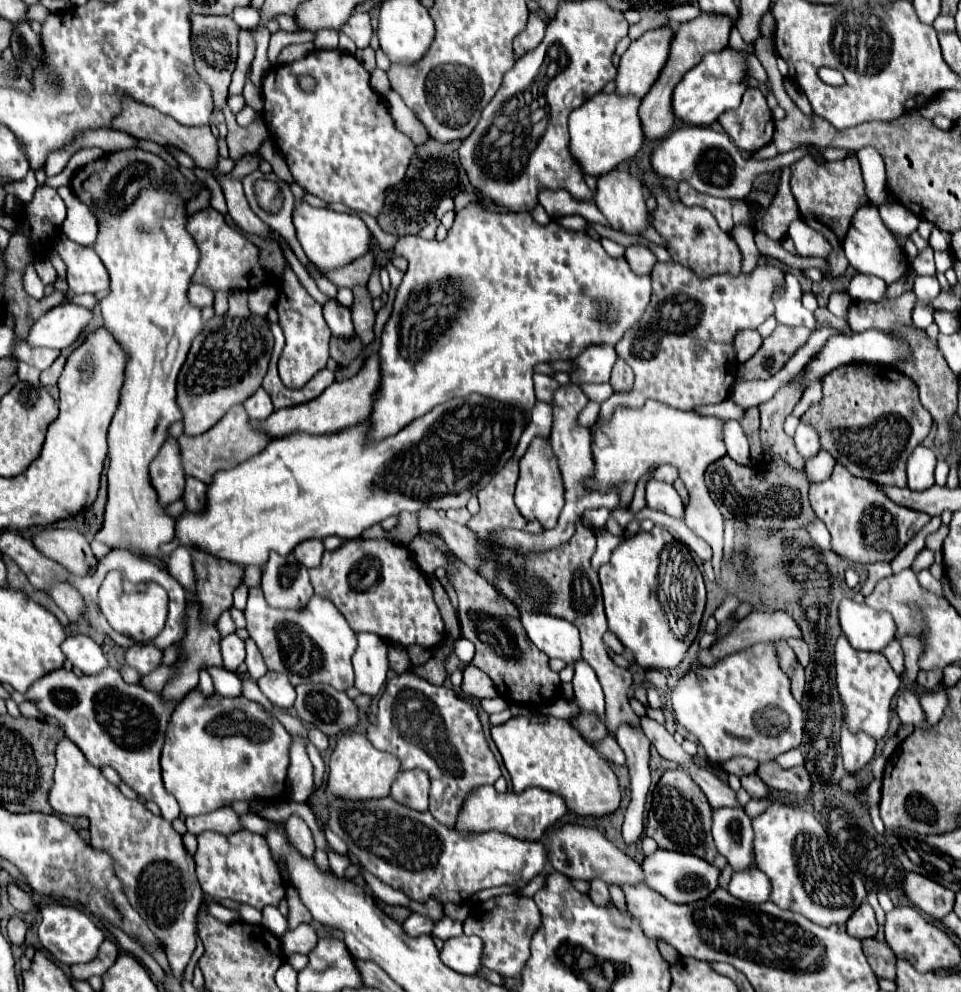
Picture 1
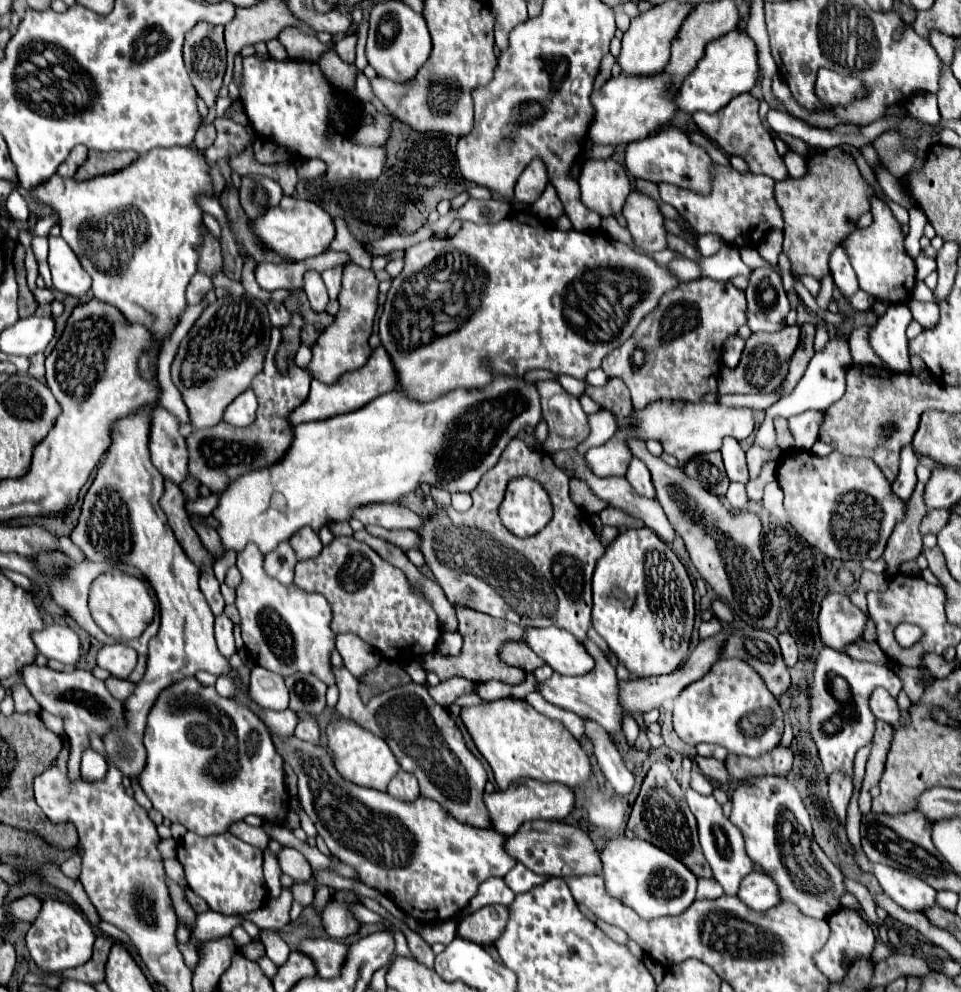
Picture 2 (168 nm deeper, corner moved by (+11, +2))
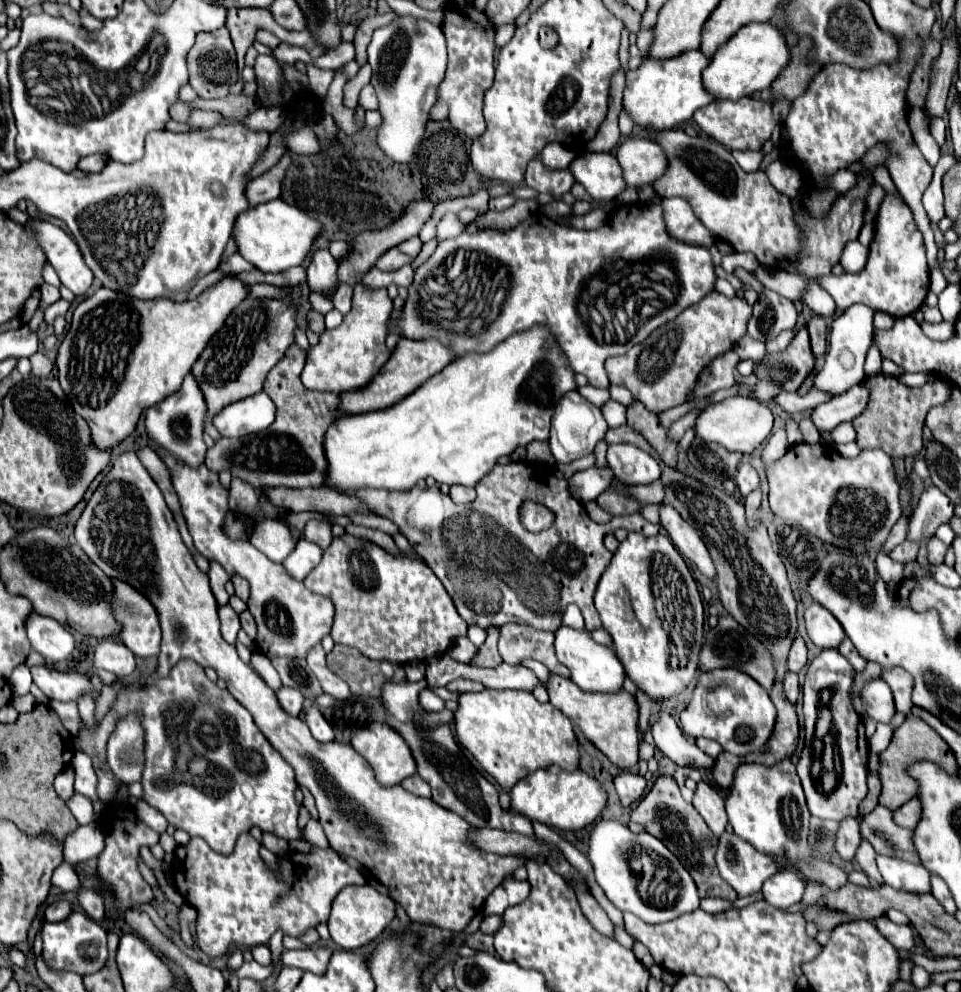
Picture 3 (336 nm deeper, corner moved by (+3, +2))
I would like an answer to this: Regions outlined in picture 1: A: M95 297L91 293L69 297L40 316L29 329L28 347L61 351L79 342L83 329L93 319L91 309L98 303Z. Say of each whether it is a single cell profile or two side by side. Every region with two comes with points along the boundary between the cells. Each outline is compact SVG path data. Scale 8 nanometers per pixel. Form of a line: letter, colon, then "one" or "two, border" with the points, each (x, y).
A: two, border (67, 299), (79, 305), (90, 309)

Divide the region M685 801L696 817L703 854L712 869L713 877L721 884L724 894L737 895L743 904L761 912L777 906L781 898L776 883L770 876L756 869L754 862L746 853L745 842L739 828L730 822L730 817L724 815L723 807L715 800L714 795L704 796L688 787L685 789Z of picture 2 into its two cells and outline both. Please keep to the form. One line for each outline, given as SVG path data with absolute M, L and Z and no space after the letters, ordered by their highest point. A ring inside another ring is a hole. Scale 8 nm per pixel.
M688 787L685 789L685 801L696 817L699 841L708 865L712 869L713 877L721 884L724 894L737 895L743 878L756 870L754 862L746 853L745 842L739 828L730 822L730 817L724 815L723 807L715 800L714 795L704 796Z
M754 870L740 882L737 897L754 910L765 912L781 902L778 887L761 870Z

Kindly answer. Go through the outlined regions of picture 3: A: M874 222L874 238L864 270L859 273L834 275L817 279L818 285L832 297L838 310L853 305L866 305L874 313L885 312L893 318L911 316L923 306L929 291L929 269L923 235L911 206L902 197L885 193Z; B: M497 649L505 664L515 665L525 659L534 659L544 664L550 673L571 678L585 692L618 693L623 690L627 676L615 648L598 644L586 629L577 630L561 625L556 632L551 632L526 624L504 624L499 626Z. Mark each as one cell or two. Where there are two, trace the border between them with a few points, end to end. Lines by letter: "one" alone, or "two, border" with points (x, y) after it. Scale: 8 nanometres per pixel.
A: one
B: two, border (555, 632), (553, 641), (554, 653), (568, 669), (571, 677)

